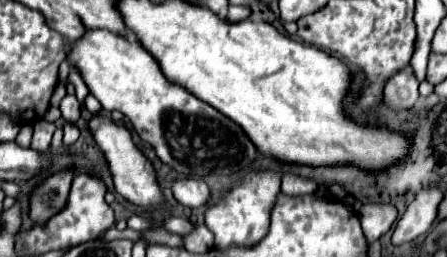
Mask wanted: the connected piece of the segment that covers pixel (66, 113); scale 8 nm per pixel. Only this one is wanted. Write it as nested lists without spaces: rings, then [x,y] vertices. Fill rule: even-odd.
[[[65,95],[63,101],[61,101],[61,113],[63,113],[63,119],[69,121],[69,123],[75,123],[79,119],[79,101],[75,95]]]

